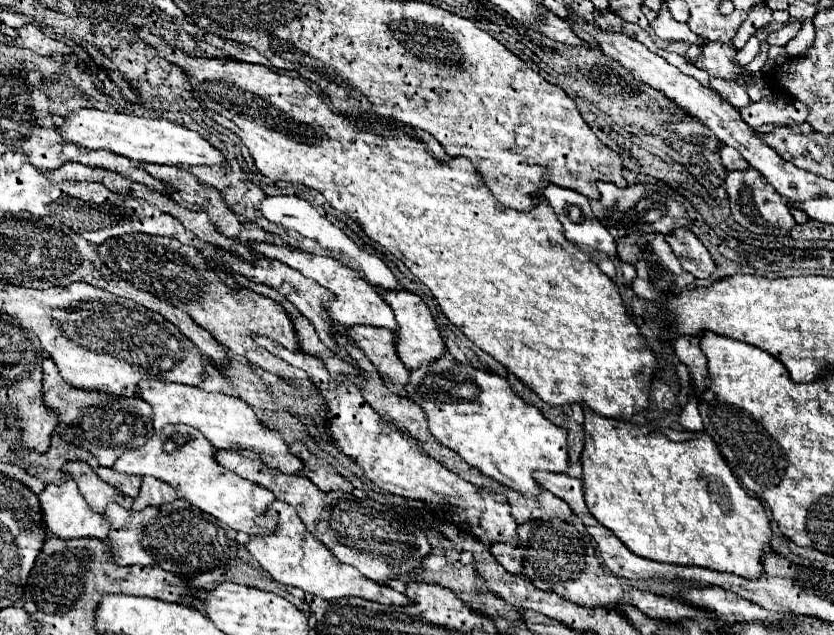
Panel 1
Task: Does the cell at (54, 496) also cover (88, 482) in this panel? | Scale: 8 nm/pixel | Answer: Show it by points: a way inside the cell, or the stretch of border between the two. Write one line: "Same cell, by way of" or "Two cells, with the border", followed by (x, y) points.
Two cells, with the border (71, 479), (76, 482), (76, 486), (78, 486), (80, 494), (85, 498), (89, 509), (96, 514), (103, 513)

